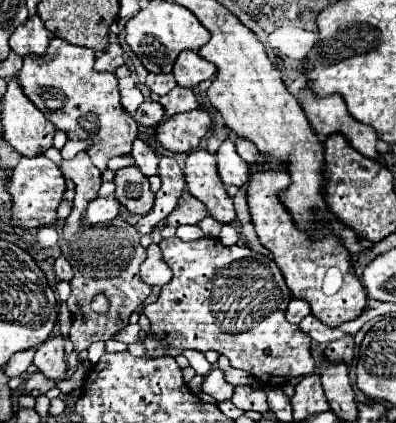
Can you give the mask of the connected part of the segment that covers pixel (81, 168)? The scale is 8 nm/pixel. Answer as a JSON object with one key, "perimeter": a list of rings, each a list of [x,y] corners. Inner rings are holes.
{"perimeter":[[[79,152],[75,160],[61,160],[61,174],[77,184],[75,200],[93,200],[101,186],[101,170],[93,166],[85,152]]]}

